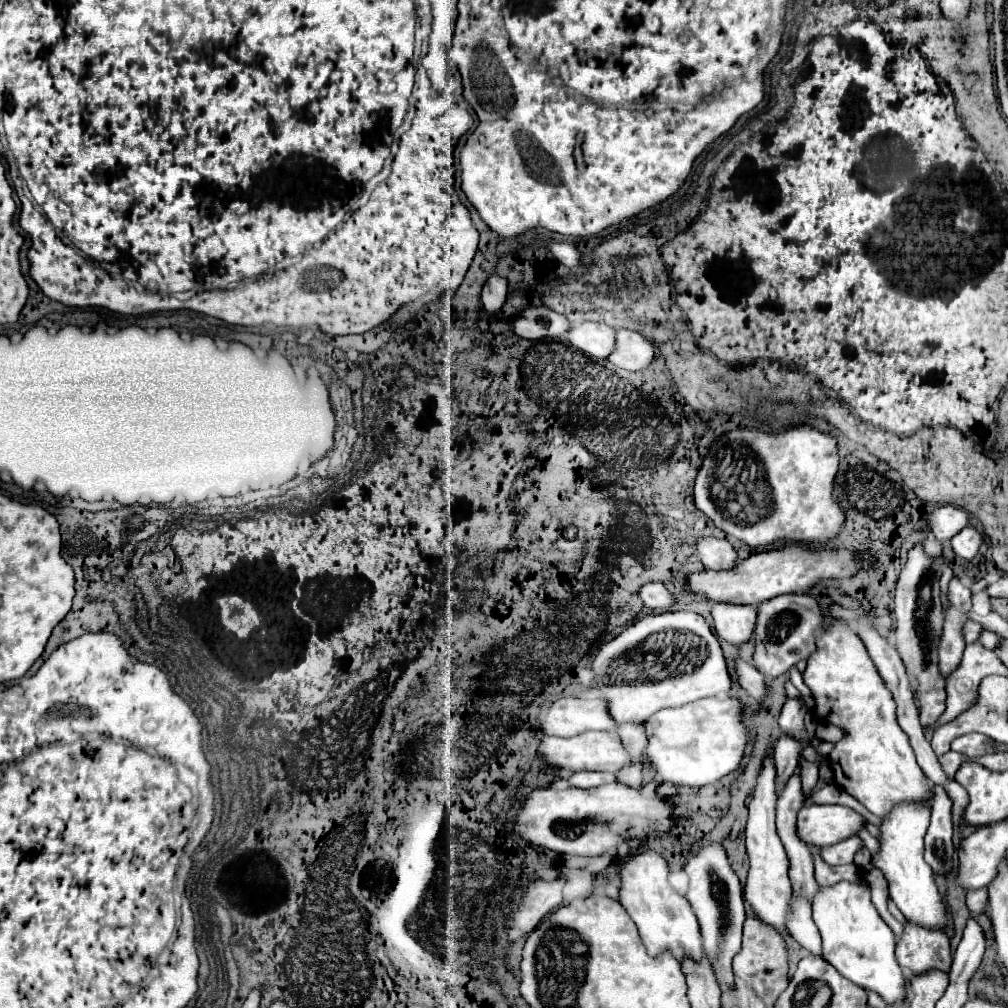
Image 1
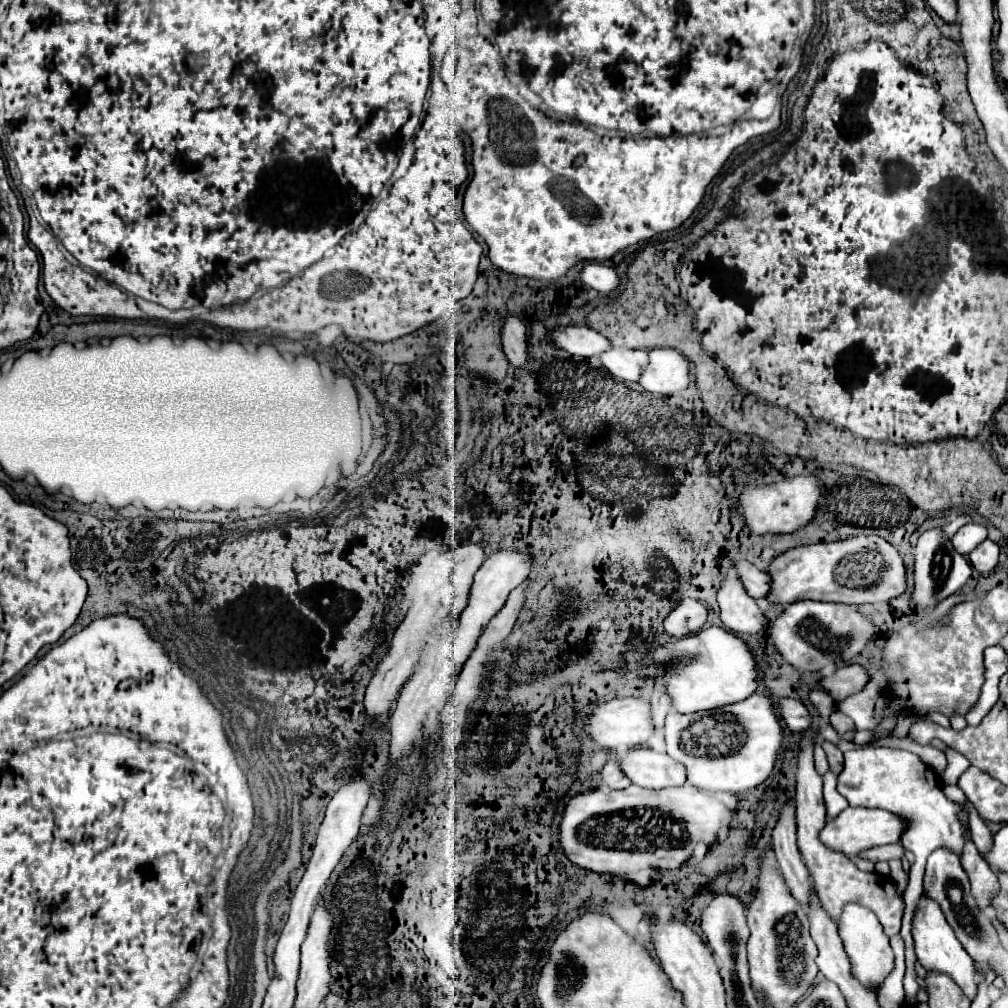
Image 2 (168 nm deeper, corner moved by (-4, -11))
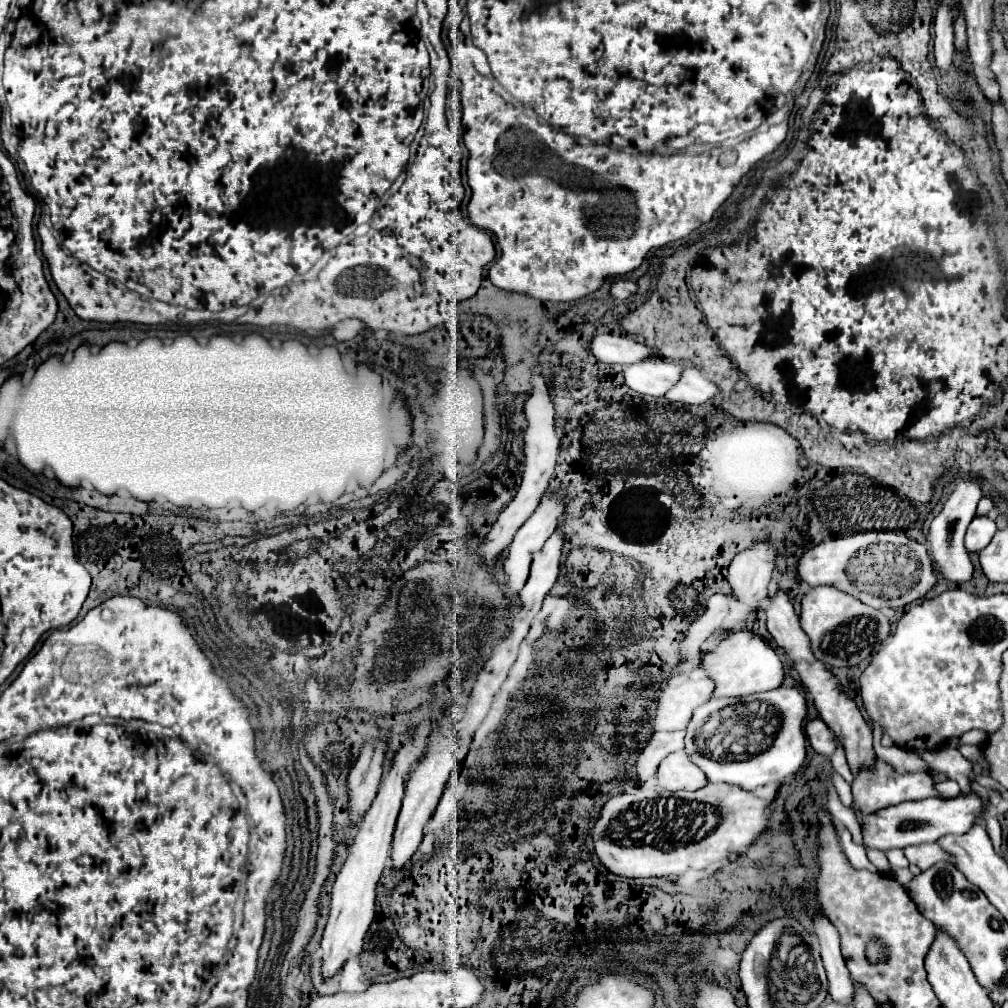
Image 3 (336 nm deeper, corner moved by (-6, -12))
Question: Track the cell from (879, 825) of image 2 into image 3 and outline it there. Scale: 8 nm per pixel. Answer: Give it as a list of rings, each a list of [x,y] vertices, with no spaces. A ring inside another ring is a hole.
[[[976,792],[968,796],[956,796],[950,800],[938,800],[938,798],[926,798],[918,802],[902,802],[896,806],[882,808],[874,814],[866,814],[862,822],[862,838],[866,848],[876,850],[890,850],[890,848],[904,848],[912,844],[924,844],[924,842],[936,842],[944,834],[964,834],[968,828],[974,826],[976,816],[982,816],[984,804],[976,796]]]

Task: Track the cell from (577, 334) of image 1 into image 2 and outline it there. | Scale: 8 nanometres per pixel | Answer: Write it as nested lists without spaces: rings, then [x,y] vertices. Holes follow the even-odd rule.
[[[614,347],[602,355],[602,363],[606,369],[610,369],[614,377],[620,377],[628,383],[638,383],[642,369],[648,363],[648,351]]]

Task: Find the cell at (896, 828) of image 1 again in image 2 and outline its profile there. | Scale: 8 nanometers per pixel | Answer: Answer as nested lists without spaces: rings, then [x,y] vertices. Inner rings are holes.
[[[922,895],[916,917],[914,917],[914,925],[912,925],[912,935],[916,941],[916,955],[918,955],[918,963],[932,973],[944,973],[948,977],[954,979],[954,983],[964,991],[964,995],[974,1001],[976,991],[978,991],[978,981],[976,981],[976,967],[974,961],[970,959],[970,955],[964,951],[962,943],[956,939],[952,927],[946,923],[946,917],[942,915],[940,907],[926,895]]]

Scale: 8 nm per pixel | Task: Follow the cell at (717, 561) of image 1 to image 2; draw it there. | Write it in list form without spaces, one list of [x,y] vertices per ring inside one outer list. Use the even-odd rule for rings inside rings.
[[[738,561],[738,563],[736,563],[736,573],[738,573],[738,577],[742,579],[748,595],[754,597],[762,609],[766,609],[766,607],[770,605],[770,603],[768,603],[768,593],[770,593],[770,583],[772,583],[770,575],[758,571],[758,569],[756,569],[752,563],[748,563],[748,561]]]

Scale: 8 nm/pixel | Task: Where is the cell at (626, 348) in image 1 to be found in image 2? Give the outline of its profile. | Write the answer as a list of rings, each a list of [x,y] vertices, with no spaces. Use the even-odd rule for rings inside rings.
[[[652,349],[640,387],[654,395],[674,395],[690,385],[690,361],[676,349]]]

